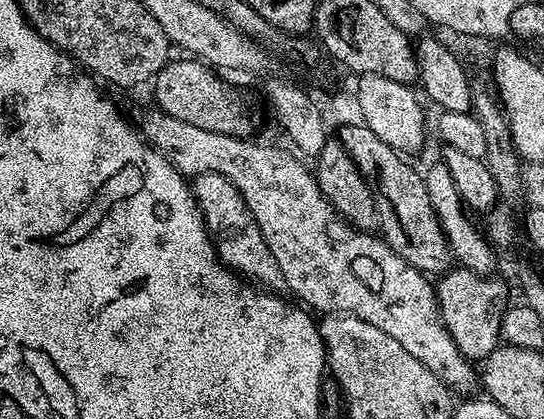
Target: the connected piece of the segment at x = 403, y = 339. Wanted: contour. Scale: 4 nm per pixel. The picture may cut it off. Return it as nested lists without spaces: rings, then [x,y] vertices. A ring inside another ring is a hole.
[[[149,106],[136,119],[136,127],[148,144],[151,144],[157,152],[164,156],[169,156],[174,167],[187,178],[195,178],[204,172],[215,172],[222,175],[239,191],[242,195],[243,202],[246,204],[246,211],[249,219],[258,225],[260,234],[264,238],[264,242],[268,246],[268,250],[274,259],[274,267],[277,275],[282,276],[282,280],[299,296],[297,299],[301,301],[307,309],[313,310],[318,314],[329,314],[331,312],[340,312],[348,316],[355,316],[364,322],[372,322],[372,326],[384,330],[384,334],[389,334],[392,338],[396,338],[396,342],[400,342],[400,346],[404,346],[404,350],[408,350],[408,354],[412,354],[412,358],[416,358],[416,362],[424,362],[424,366],[428,366],[428,370],[432,370],[432,374],[436,374],[436,378],[440,378],[446,383],[447,388],[466,392],[470,387],[476,384],[476,368],[471,361],[466,359],[464,354],[460,354],[460,350],[456,346],[456,342],[452,338],[452,334],[448,334],[448,330],[444,326],[442,317],[438,315],[438,294],[435,285],[432,283],[431,277],[425,272],[416,270],[416,266],[412,266],[408,262],[404,262],[404,258],[400,258],[396,254],[396,250],[392,250],[386,245],[385,239],[381,235],[375,234],[370,230],[355,228],[353,224],[349,224],[346,220],[338,215],[338,211],[328,203],[324,198],[324,194],[320,190],[318,180],[314,177],[313,171],[309,167],[305,168],[301,164],[303,161],[297,155],[289,156],[286,152],[281,152],[278,148],[269,148],[266,144],[257,144],[254,138],[243,138],[240,136],[229,136],[223,132],[213,132],[212,130],[200,130],[200,126],[191,126],[189,122],[180,122],[180,118],[172,118],[172,114],[168,114],[164,110],[160,110],[156,106]]]

